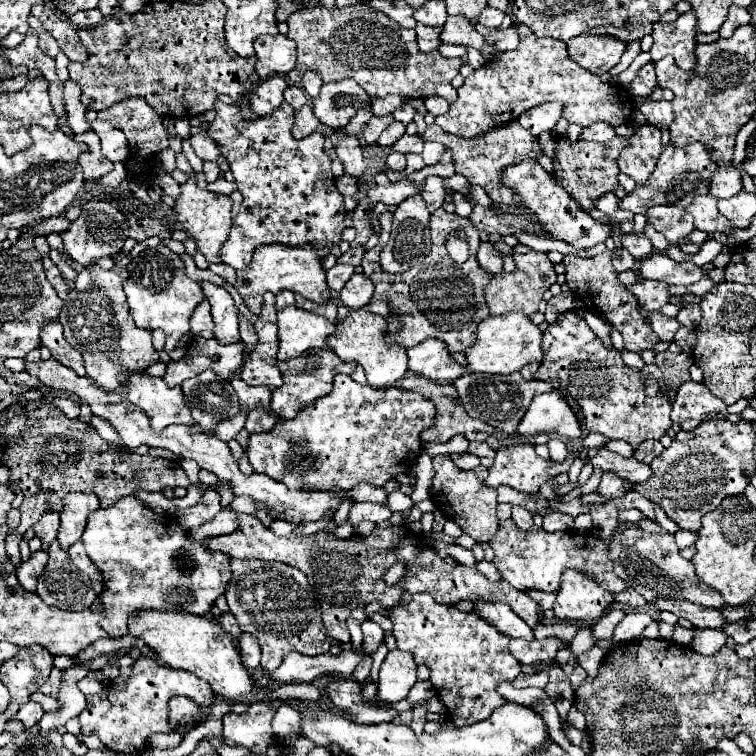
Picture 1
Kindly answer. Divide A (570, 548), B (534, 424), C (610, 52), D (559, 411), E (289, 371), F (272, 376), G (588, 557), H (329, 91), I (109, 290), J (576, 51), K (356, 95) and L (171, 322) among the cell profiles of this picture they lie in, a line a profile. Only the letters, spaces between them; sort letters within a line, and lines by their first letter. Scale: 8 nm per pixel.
A G
B D
C J
E
F
H K
I
L

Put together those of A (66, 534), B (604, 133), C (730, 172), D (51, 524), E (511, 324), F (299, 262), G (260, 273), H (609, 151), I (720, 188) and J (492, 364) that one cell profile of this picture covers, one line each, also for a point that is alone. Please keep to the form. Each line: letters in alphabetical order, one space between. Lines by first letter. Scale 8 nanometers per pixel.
A
B
C I
D
E J
F G
H

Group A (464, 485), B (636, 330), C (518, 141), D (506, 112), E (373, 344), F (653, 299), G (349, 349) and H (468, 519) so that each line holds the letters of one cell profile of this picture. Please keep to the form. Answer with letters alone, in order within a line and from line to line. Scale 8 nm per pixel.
A H
B
C
D
E G
F

